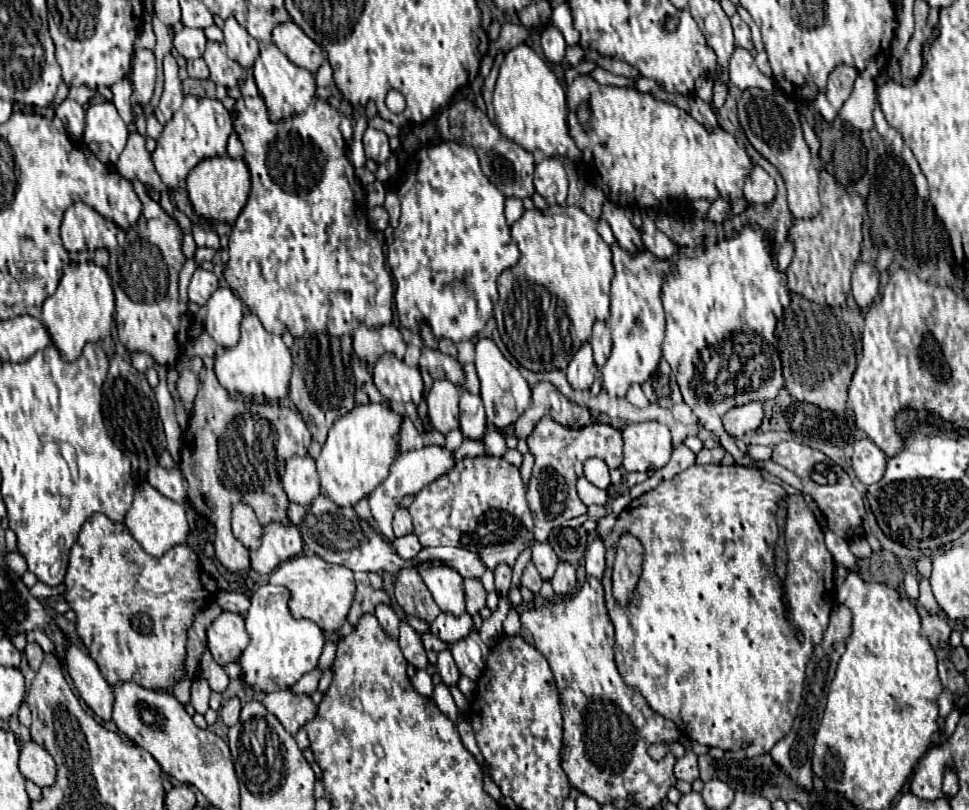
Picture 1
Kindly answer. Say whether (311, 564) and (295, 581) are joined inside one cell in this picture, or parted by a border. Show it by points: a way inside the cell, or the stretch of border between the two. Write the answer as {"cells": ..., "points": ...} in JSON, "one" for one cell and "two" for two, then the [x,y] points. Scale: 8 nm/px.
{"cells":"one","points":[[306,576]]}

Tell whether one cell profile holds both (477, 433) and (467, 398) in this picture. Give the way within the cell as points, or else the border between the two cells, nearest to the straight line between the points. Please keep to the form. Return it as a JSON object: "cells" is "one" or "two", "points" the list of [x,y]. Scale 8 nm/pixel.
{"cells":"one","points":[[473,420]]}

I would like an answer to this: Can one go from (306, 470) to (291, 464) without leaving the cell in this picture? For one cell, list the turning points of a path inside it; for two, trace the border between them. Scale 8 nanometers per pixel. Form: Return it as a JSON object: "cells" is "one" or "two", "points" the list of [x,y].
{"cells":"one","points":[[299,465]]}

